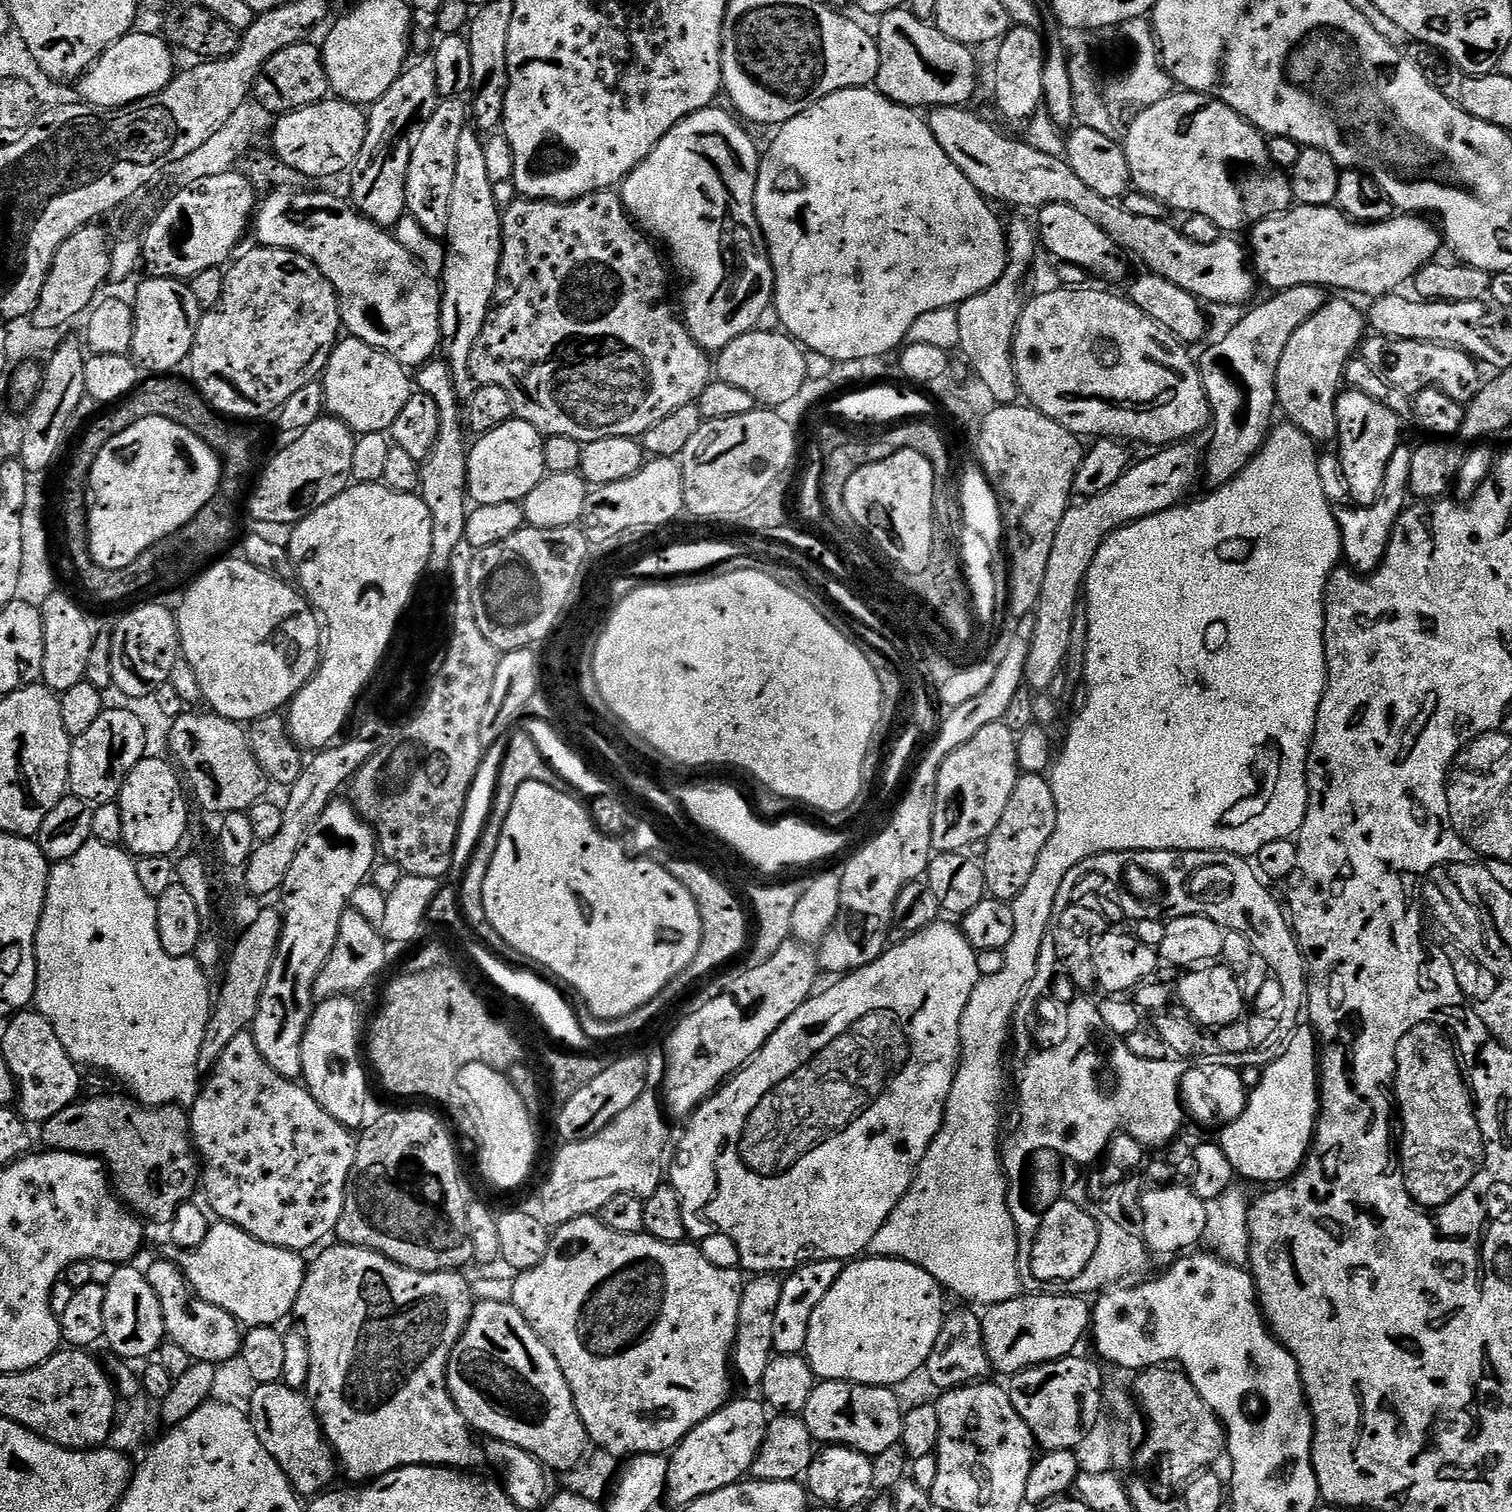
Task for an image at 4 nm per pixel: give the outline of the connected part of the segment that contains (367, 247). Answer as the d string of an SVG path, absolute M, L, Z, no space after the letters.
M291 187L269 191L254 212L257 245L285 248L304 256L330 282L340 303L340 323L349 337L366 342L405 366L422 366L437 355L441 347L440 301L442 288L396 240L391 231L365 219L355 210L344 212L344 204L328 192L291 192Z

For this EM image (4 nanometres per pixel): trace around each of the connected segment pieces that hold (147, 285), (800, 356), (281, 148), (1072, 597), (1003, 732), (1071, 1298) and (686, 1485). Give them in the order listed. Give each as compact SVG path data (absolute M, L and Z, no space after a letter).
M152 276L147 278L136 288L136 300L131 301L132 314L134 316L134 332L132 338L131 358L136 367L148 374L172 374L177 371L176 367L183 365L187 361L194 334L196 333L196 320L188 313L186 298L186 288L179 279L166 276Z
M753 330L720 349L714 360L714 372L722 382L746 390L757 405L774 410L797 394L804 380L809 378L807 358L805 349L783 331Z
M325 98L317 104L302 106L283 113L277 120L280 121L272 128L271 151L281 164L304 176L336 176L343 168L351 169L368 129L365 113L339 98Z
M1177 442L1161 447L1153 456L1140 460L1136 465L1125 467L1124 472L1109 488L1104 488L1092 496L1081 499L1080 504L1073 503L1066 511L1056 526L1056 532L1052 536L1052 545L1049 550L1049 561L1046 562L1045 577L1040 583L1041 592L1037 598L1034 615L1036 629L1029 642L1029 657L1026 658L1024 679L1028 684L1032 683L1036 690L1044 690L1052 679L1061 675L1068 656L1070 646L1070 632L1072 615L1078 610L1078 604L1082 596L1082 585L1088 577L1088 566L1092 561L1096 547L1104 540L1109 532L1120 528L1124 524L1132 524L1135 520L1146 518L1150 514L1158 514L1167 508L1175 508L1185 499L1188 487L1198 480L1198 456L1192 453L1191 443Z
M1003 722L990 726L982 726L970 742L955 748L940 766L936 777L934 793L934 811L932 814L932 850L937 852L962 852L963 847L979 839L988 839L988 835L998 826L998 818L1002 818L1002 810L1006 810L1006 802L1014 792L1018 765L1016 763L1017 733L1011 732Z
M1021 1294L1014 1300L993 1304L985 1312L982 1323L988 1362L1003 1374L1073 1355L1090 1328L1090 1304L1079 1295Z
M729 1399L727 1404L694 1426L694 1430L686 1433L683 1440L671 1449L668 1456L667 1503L680 1510L687 1509L694 1498L714 1494L714 1490L722 1490L722 1486L734 1486L734 1482L745 1479L751 1473L752 1463L756 1461L768 1429L770 1412L763 1399L736 1399Z

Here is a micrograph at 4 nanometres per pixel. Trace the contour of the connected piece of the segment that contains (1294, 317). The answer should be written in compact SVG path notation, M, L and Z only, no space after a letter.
M1318 286L1281 288L1269 296L1272 297L1262 301L1261 304L1253 303L1247 309L1249 312L1221 340L1214 341L1201 356L1198 356L1200 381L1204 392L1208 395L1208 407L1212 415L1210 420L1212 441L1208 444L1208 453L1202 456L1202 480L1205 480L1209 484L1207 487L1212 490L1222 487L1223 484L1229 484L1263 446L1274 424L1272 411L1275 413L1278 408L1274 362L1279 360L1284 343L1290 338L1290 334L1294 334L1294 330L1298 330L1298 326L1302 326L1302 322L1309 320L1315 312L1322 310L1322 306L1326 303L1325 289Z

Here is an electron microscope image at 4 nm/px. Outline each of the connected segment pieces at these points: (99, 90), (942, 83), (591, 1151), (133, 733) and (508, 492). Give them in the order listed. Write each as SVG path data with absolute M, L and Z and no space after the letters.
M133 30L115 42L79 77L79 99L93 108L121 108L146 96L155 96L172 80L172 52L167 39Z
M907 7L883 12L875 21L878 50L876 91L903 108L931 110L967 105L976 92L976 56L971 47L952 41L935 24L919 20Z
M652 1088L645 1089L643 1093L639 1095L637 1100L632 1103L632 1105L628 1106L624 1112L620 1112L618 1116L614 1117L614 1119L610 1121L603 1129L598 1131L596 1135L590 1136L584 1140L579 1140L577 1142L563 1143L560 1146L561 1149L554 1158L554 1162L548 1176L548 1182L543 1186L542 1192L540 1194L540 1204L544 1210L544 1212L542 1211L542 1218L549 1227L557 1228L564 1225L566 1222L576 1220L578 1217L597 1213L600 1208L610 1200L610 1198L617 1197L618 1194L632 1194L633 1196L646 1198L654 1195L657 1189L661 1187L661 1184L664 1180L664 1167L666 1164L666 1156L664 1160L664 1150L666 1148L668 1132L664 1122L665 1113L662 1107L661 1097L657 1091L655 1093L652 1090Z
M105 707L94 724L72 741L68 755L68 792L89 806L111 804L120 795L120 787L135 764L145 759L148 732L128 708Z
M507 420L489 432L481 432L467 449L467 499L473 505L498 506L498 502L522 502L546 475L545 437L530 422Z

